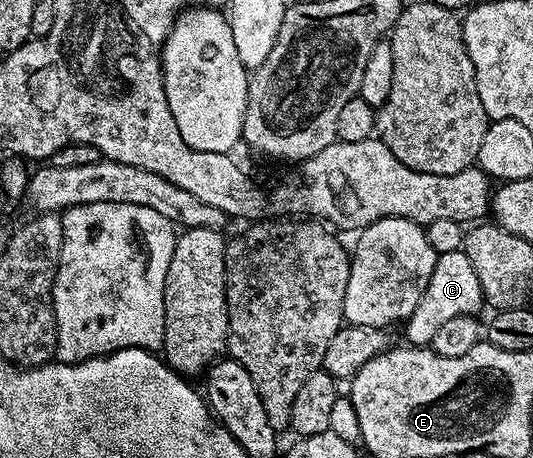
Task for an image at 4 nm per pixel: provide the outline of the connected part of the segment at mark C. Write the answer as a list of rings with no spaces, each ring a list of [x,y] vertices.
[[[463,249],[457,252],[445,252],[439,255],[433,276],[429,278],[429,284],[425,288],[417,308],[413,308],[410,318],[405,323],[406,341],[412,346],[430,347],[431,341],[450,322],[455,322],[458,318],[465,317],[466,314],[475,314],[479,309],[484,309],[484,306],[485,299],[481,280],[477,280],[477,271],[474,270],[473,264],[469,264],[469,256]]]

